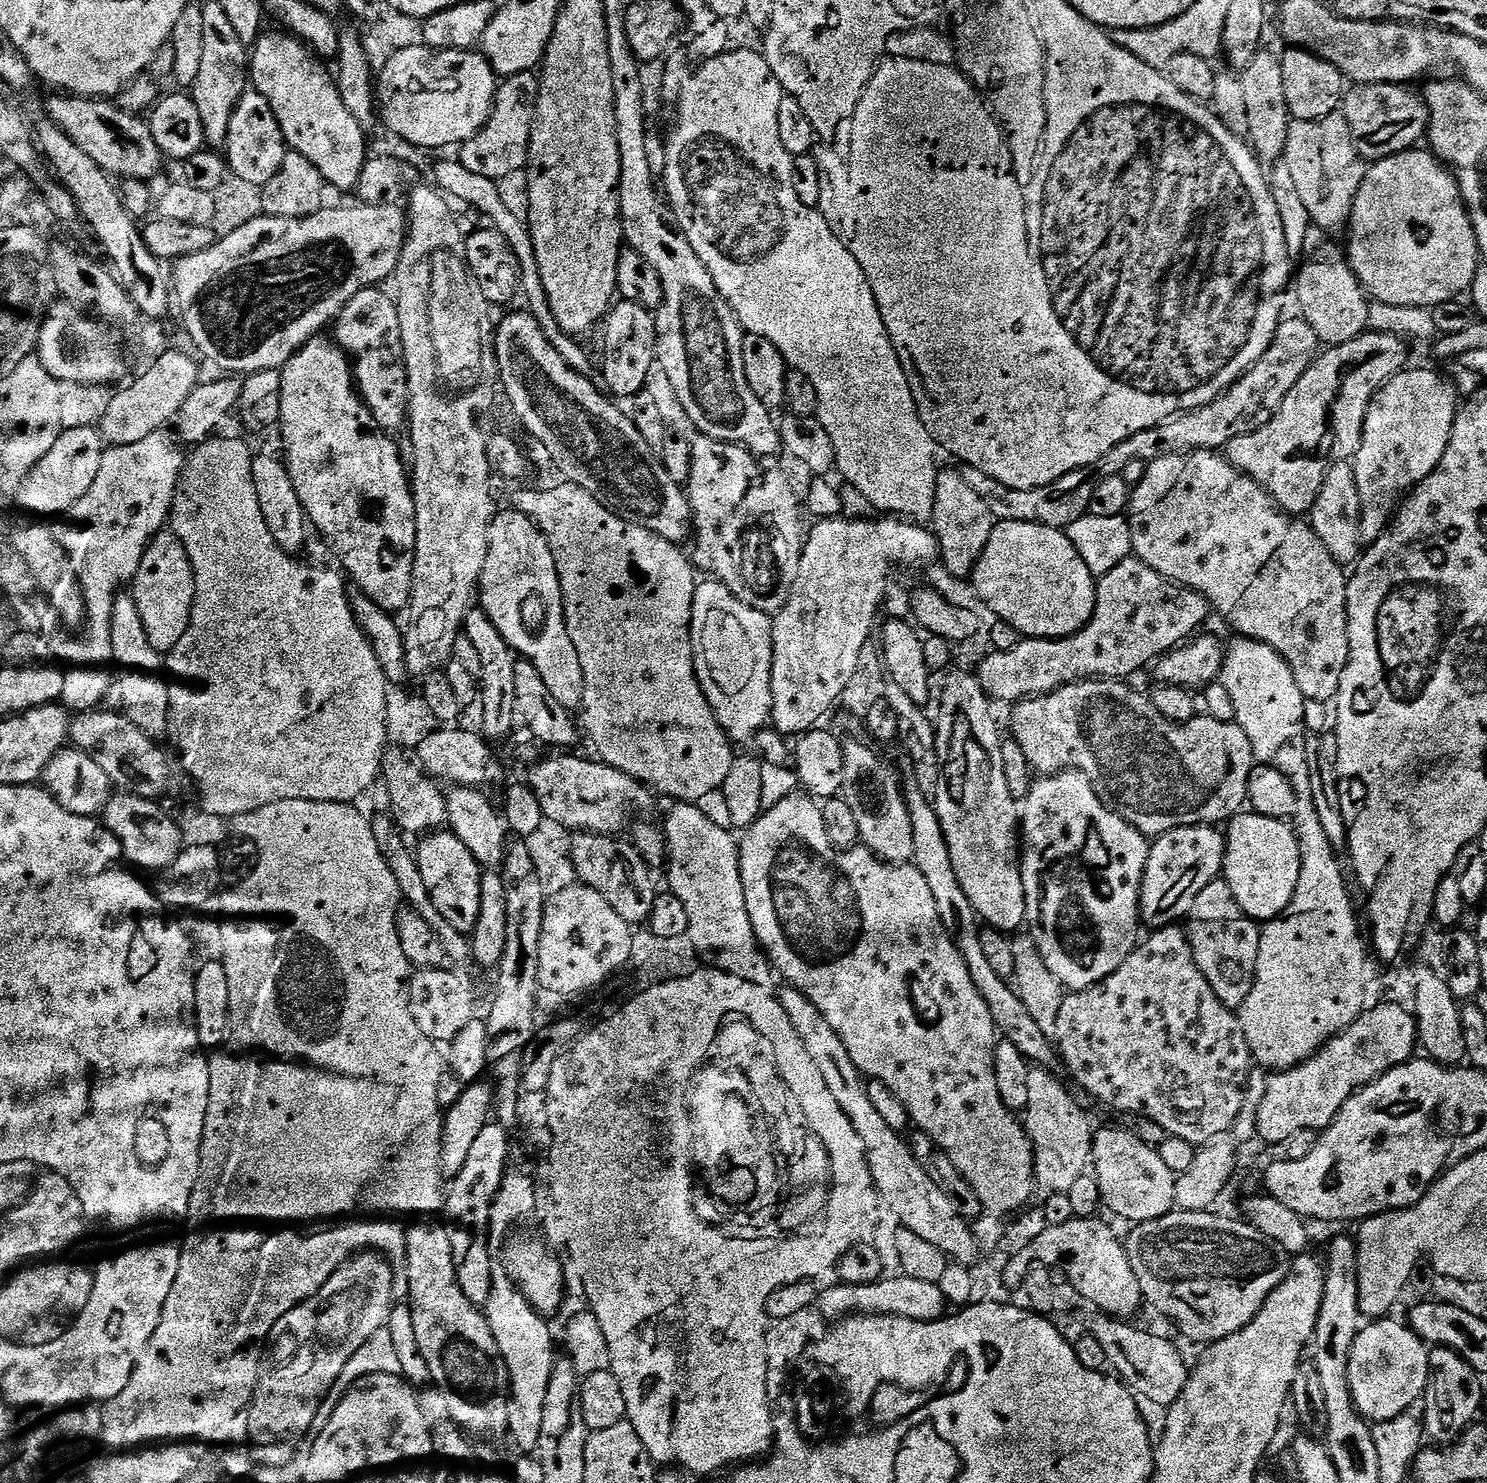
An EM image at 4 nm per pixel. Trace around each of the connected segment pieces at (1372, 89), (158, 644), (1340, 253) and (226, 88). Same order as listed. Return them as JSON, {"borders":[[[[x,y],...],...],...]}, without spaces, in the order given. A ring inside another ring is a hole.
{"borders":[[[[1358,84],[1345,91],[1342,111],[1352,140],[1356,143],[1356,151],[1365,161],[1385,160],[1388,156],[1415,149],[1419,145],[1416,143],[1425,139],[1428,131],[1428,105],[1417,93],[1415,96],[1412,90],[1402,84]]],[[[153,539],[144,550],[144,557],[138,566],[136,576],[130,581],[131,603],[140,616],[142,626],[149,636],[150,645],[161,654],[172,651],[172,647],[186,634],[192,617],[192,600],[196,597],[196,583],[192,577],[192,563],[188,551],[180,540]]],[[[1312,226],[1309,229],[1304,236],[1304,261],[1301,264],[1299,261],[1294,272],[1296,300],[1300,303],[1299,315],[1312,327],[1321,345],[1350,342],[1366,331],[1369,301],[1360,281],[1352,273],[1345,249],[1341,245],[1339,248],[1332,241],[1335,239],[1320,228]]],[[[212,6],[204,13],[205,16],[205,50],[202,53],[198,76],[191,86],[192,101],[198,106],[198,114],[205,127],[220,127],[228,120],[237,104],[245,95],[246,90],[246,45],[240,40],[230,24],[229,18],[217,6]]]]}

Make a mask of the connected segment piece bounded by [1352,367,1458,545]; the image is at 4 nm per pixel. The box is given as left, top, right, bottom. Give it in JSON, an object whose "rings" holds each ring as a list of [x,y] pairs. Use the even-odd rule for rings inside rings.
{"rings":[[[1411,368],[1391,376],[1385,384],[1377,387],[1376,395],[1368,403],[1368,411],[1362,417],[1364,429],[1360,432],[1360,445],[1356,448],[1352,469],[1360,503],[1360,538],[1365,545],[1374,543],[1388,527],[1394,515],[1388,503],[1397,502],[1398,498],[1422,483],[1440,465],[1456,421],[1458,403],[1455,390],[1438,373],[1428,368]]]}

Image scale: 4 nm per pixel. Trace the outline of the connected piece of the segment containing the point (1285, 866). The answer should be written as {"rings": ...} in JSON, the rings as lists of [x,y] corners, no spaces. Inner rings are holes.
{"rings":[[[1252,810],[1227,821],[1222,879],[1230,886],[1230,894],[1234,894],[1237,906],[1250,920],[1267,922],[1281,916],[1286,906],[1290,906],[1290,898],[1294,898],[1300,877],[1301,850],[1293,825],[1286,823],[1283,819],[1272,819]]]}

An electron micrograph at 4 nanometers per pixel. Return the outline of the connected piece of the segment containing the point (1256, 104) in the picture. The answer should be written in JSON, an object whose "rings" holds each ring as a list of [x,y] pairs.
{"rings":[[[1260,50],[1252,61],[1239,73],[1242,82],[1242,95],[1246,101],[1246,122],[1248,123],[1247,139],[1250,147],[1261,161],[1279,161],[1286,150],[1288,141],[1288,103],[1285,87],[1282,86],[1281,57],[1272,52]]]}

